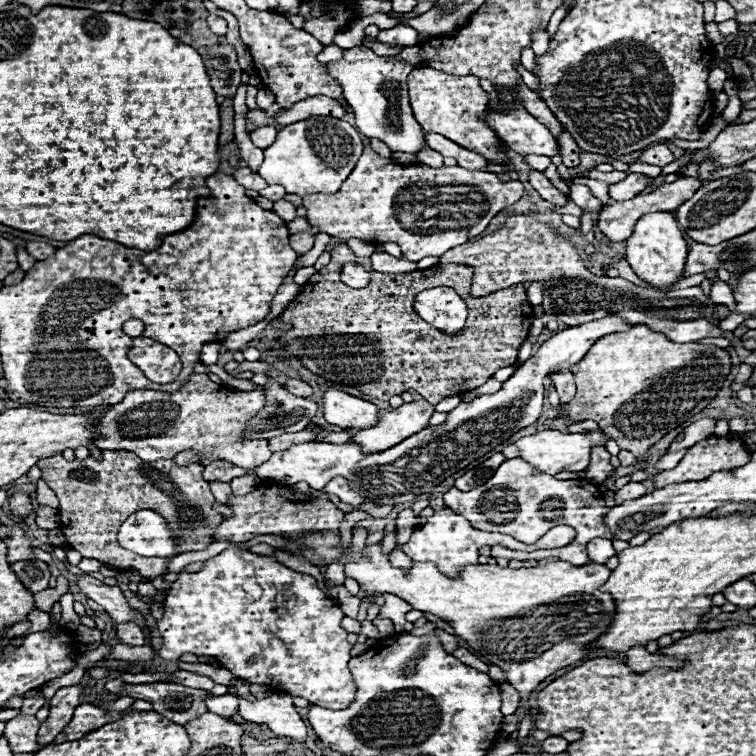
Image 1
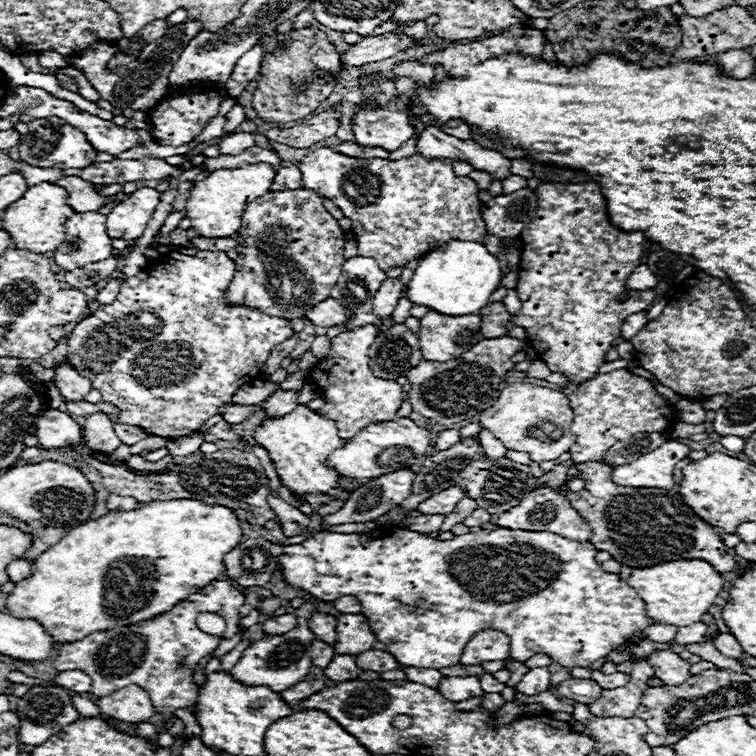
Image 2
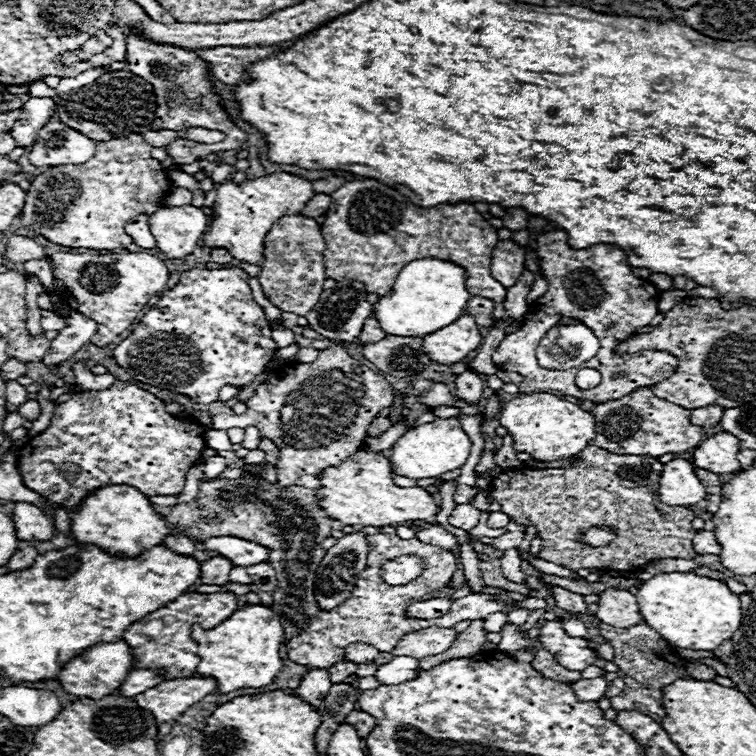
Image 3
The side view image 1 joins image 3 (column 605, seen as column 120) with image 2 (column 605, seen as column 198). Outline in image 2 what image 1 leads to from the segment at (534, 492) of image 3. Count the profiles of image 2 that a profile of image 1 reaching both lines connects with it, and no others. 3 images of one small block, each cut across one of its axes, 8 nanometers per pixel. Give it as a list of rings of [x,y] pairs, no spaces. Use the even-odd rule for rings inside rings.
[[[578,464],[582,474],[572,478],[586,480],[582,492],[570,492],[566,484],[560,486],[562,492],[570,494],[572,506],[592,524],[592,544],[598,550],[606,550],[624,566],[644,568],[648,564],[658,564],[664,560],[698,558],[708,560],[716,572],[738,572],[742,566],[726,552],[720,534],[708,528],[696,514],[680,500],[676,490],[664,488],[620,488],[608,480],[610,464]]]

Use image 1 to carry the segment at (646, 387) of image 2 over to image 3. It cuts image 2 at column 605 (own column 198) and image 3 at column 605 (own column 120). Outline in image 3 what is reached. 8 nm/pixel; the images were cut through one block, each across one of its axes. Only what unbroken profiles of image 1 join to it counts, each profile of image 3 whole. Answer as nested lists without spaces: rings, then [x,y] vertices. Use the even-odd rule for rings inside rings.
[[[638,388],[636,392],[630,392],[618,400],[598,402],[590,412],[596,420],[596,436],[590,444],[614,454],[658,458],[668,452],[676,454],[696,448],[706,436],[706,430],[702,426],[694,426],[690,422],[690,410],[654,396],[650,388]]]

